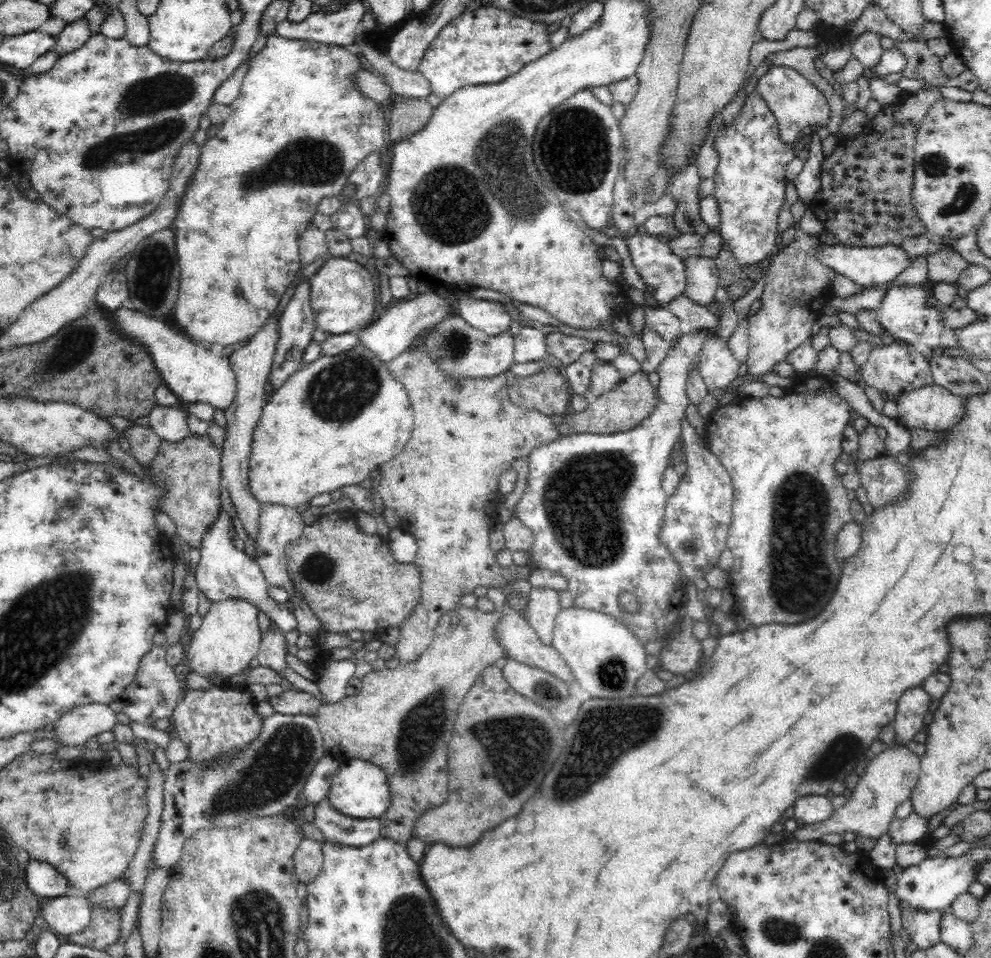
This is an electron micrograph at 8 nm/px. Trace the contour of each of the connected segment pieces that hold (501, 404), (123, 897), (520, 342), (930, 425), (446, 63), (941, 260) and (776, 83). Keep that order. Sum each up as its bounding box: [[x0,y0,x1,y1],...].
[[378,346,560,664],[86,876,134,914],[514,326,546,364],[898,384,966,432],[418,6,552,100],[926,252,970,284],[752,66,832,146]]

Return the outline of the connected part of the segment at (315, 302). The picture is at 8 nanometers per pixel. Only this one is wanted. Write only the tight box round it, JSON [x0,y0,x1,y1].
[310,258,376,336]

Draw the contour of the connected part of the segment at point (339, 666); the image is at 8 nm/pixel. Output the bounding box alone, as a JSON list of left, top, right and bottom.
[318,656,358,704]

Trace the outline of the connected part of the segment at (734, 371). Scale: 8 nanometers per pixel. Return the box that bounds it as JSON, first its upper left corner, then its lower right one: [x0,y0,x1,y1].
[698,336,740,394]

